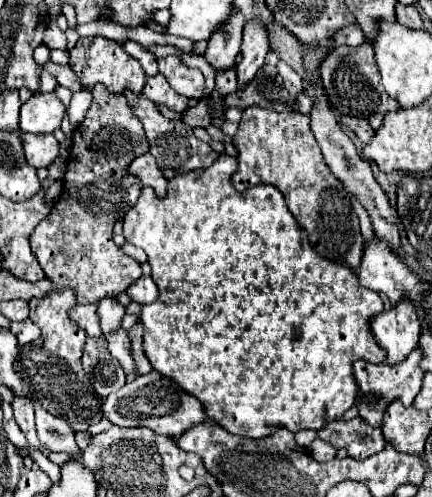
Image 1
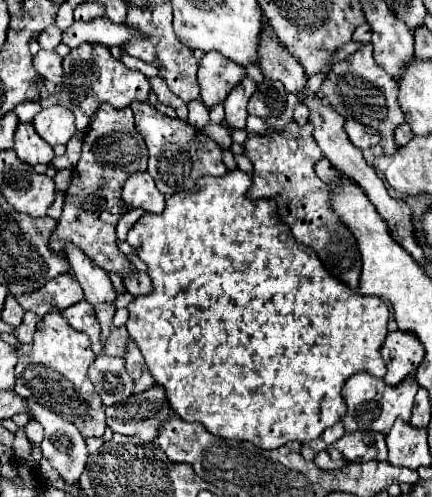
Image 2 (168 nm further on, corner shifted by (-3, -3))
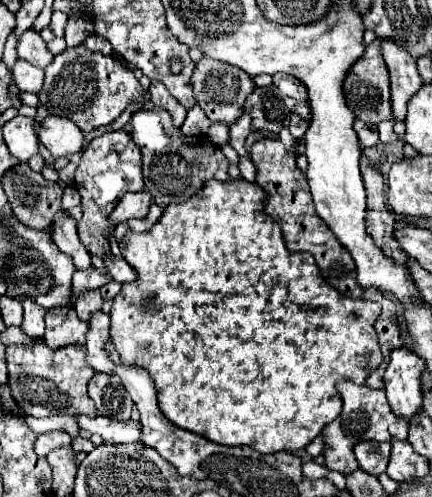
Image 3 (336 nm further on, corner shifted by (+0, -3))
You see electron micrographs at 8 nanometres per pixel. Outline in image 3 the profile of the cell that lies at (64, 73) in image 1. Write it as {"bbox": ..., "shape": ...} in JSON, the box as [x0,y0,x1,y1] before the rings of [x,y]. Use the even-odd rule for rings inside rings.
{"bbox":[17,30,53,68],"shape":[[[27,30],[19,38],[17,52],[19,52],[19,58],[23,58],[39,68],[47,68],[47,64],[51,64],[51,60],[53,60],[53,54],[47,48],[47,42],[33,30]]]}

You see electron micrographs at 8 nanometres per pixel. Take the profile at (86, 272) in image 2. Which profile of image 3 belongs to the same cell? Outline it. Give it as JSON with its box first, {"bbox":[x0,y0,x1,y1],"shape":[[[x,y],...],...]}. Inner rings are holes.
{"bbox":[51,214,91,270],"shape":[[[59,214],[53,222],[51,238],[55,240],[55,244],[59,246],[61,252],[67,252],[73,258],[73,264],[75,264],[77,270],[87,270],[87,268],[91,268],[91,254],[81,244],[75,224],[77,222],[73,218]]]}

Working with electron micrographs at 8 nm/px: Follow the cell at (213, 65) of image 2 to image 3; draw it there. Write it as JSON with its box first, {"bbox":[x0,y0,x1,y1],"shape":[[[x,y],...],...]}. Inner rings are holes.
{"bbox":[191,56,255,124],"shape":[[[203,56],[195,64],[195,70],[193,70],[193,76],[191,76],[191,86],[193,86],[195,102],[205,110],[207,118],[211,122],[221,120],[225,124],[231,124],[235,118],[239,118],[245,98],[255,88],[255,84],[253,84],[249,74],[245,74],[243,70],[239,70],[239,68],[235,68],[231,64],[225,64],[225,62],[219,62],[219,60],[211,60],[207,56]]]}

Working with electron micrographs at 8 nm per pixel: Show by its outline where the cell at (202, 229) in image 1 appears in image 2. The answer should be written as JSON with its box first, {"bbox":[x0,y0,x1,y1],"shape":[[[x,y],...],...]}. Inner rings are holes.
{"bbox":[128,170,388,450],"shape":[[[241,170],[228,172],[226,176],[214,178],[204,176],[196,182],[194,190],[178,196],[170,196],[166,200],[166,208],[162,214],[146,214],[142,220],[134,224],[128,232],[128,244],[134,246],[136,254],[146,262],[148,274],[154,282],[152,294],[136,296],[128,304],[128,332],[130,338],[140,348],[146,366],[158,386],[164,388],[170,408],[186,422],[200,422],[210,434],[228,438],[228,440],[248,440],[254,446],[262,450],[274,450],[284,446],[286,442],[300,442],[308,444],[314,438],[320,438],[320,434],[334,426],[346,412],[346,402],[342,400],[342,384],[348,380],[348,376],[358,372],[370,372],[376,378],[384,378],[386,366],[380,356],[380,348],[384,344],[384,338],[388,334],[388,316],[386,304],[378,296],[362,296],[330,276],[322,262],[318,260],[316,252],[310,246],[298,244],[294,236],[290,234],[290,228],[286,228],[278,216],[276,216],[276,204],[274,200],[260,200],[258,204],[250,202],[246,198],[246,192],[252,184],[252,176]]]}

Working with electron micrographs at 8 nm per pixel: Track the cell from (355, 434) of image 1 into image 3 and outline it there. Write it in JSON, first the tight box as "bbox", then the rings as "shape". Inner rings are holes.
{"bbox":[353,442,391,476],"shape":[[[359,442],[355,448],[353,448],[353,454],[359,462],[359,468],[373,474],[373,476],[379,476],[381,472],[385,472],[387,468],[387,462],[389,462],[389,452],[391,452],[391,444],[389,442]]]}

